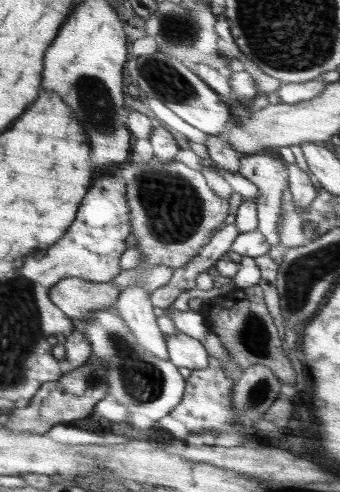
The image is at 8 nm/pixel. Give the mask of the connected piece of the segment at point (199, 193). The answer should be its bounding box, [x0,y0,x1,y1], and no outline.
[126,156,229,269]

